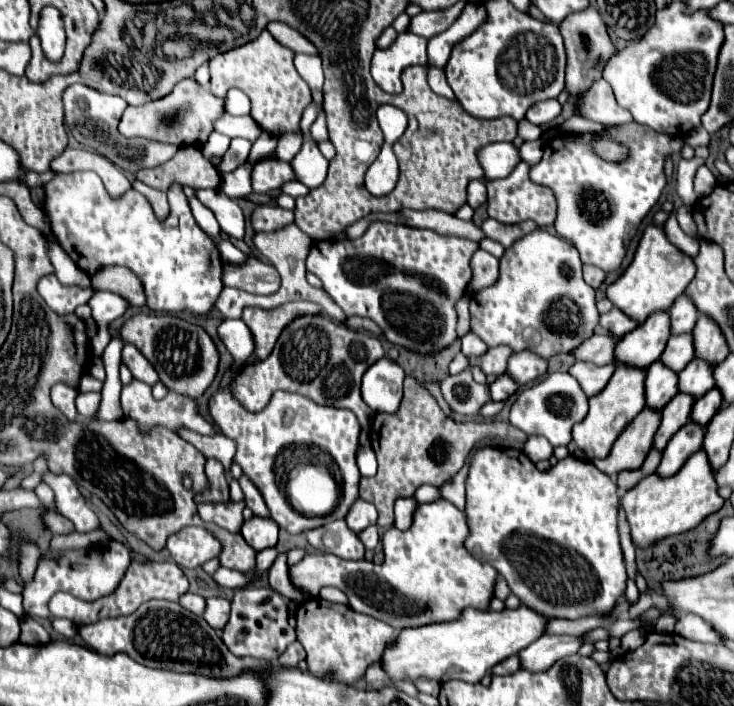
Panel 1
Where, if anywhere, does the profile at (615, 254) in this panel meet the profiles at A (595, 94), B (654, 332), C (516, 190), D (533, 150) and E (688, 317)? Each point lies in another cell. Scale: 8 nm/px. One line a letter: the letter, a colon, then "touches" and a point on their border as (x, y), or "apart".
A: touches (622, 124)
B: apart
C: touches (549, 188)
D: touches (541, 155)
E: apart

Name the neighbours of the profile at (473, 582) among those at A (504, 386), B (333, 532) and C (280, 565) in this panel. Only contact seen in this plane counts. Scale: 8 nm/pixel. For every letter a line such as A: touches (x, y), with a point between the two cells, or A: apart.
A: apart
B: touches (336, 555)
C: touches (291, 580)

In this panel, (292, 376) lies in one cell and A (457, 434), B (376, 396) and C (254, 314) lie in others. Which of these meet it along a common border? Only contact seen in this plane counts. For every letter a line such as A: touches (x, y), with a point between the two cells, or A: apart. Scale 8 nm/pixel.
A: touches (371, 421)
B: touches (360, 385)
C: touches (285, 326)

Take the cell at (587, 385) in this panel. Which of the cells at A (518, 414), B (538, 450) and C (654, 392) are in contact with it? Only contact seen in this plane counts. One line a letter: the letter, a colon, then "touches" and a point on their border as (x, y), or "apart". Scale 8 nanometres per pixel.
A: touches (578, 383)
B: apart
C: apart

